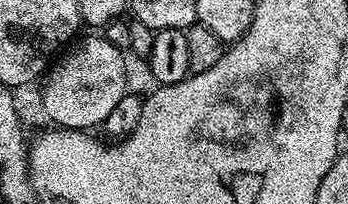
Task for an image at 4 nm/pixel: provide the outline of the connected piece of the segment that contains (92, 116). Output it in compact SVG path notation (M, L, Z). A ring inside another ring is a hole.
M103 37L83 39L69 46L49 66L42 79L44 88L40 91L40 103L52 122L49 124L69 131L99 128L129 90L125 52L110 45L110 41Z

